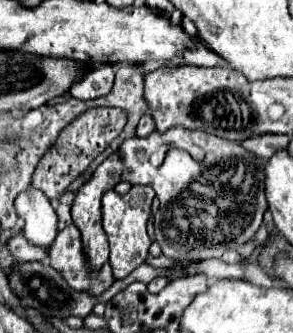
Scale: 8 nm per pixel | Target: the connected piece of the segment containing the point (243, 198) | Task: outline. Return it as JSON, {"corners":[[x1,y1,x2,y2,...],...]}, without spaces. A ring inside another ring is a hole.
{"corners":[[207,133,197,135,199,145,205,145,207,149,205,161,193,161,187,151,169,149,169,155,161,167,153,167,149,161,139,163,133,151,141,147,141,139,133,137,123,141,123,145,95,169,93,177,79,189,71,207,73,223,85,237,85,251,89,251,91,267,101,267,101,263,105,263,109,257,109,243,101,217,101,197,121,181,147,183,155,189,161,201,155,215,155,241,169,259,197,261,221,257,229,249,229,243,231,249,237,249,253,239,261,227,263,213,267,211,267,201,263,195,265,161,249,155,249,151,237,147,237,143,229,139]]}

